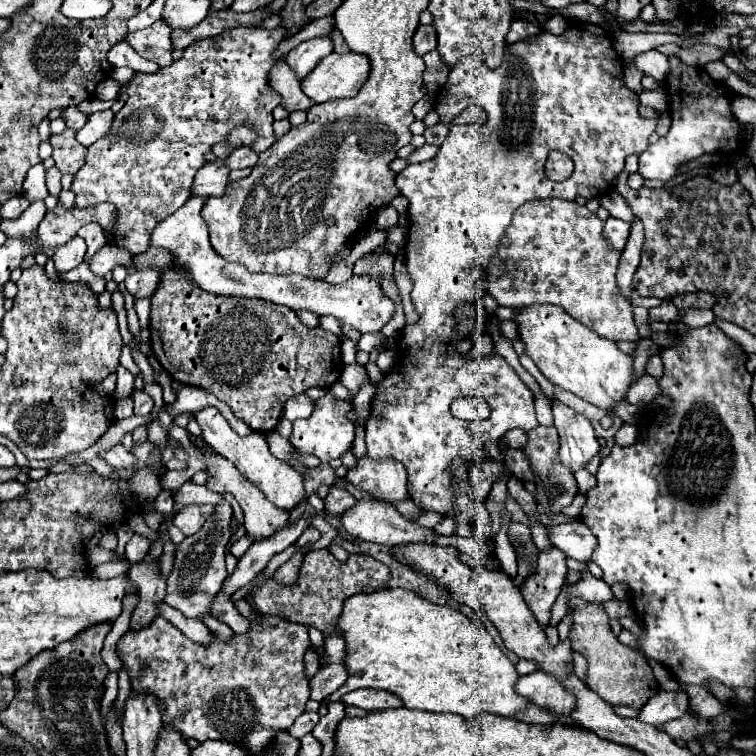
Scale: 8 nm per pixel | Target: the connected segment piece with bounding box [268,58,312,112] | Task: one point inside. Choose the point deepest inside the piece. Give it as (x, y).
(282, 79)

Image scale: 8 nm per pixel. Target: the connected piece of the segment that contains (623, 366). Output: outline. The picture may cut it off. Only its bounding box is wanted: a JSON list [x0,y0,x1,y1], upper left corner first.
[514,304,632,410]

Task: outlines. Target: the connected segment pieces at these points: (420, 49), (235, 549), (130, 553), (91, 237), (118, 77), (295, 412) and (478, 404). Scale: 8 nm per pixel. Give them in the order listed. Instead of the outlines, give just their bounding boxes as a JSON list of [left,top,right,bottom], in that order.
[[414,26,436,56],[230,535,252,559],[126,534,152,562],[78,222,106,262],[110,68,134,86],[282,394,314,422],[450,398,490,422]]

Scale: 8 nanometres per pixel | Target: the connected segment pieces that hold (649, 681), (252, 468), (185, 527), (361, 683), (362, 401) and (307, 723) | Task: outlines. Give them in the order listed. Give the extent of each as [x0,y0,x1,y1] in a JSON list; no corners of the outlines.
[[568,598,658,708],[196,408,306,512],[172,504,214,536],[324,588,528,720],[348,382,376,424],[288,712,318,738]]

